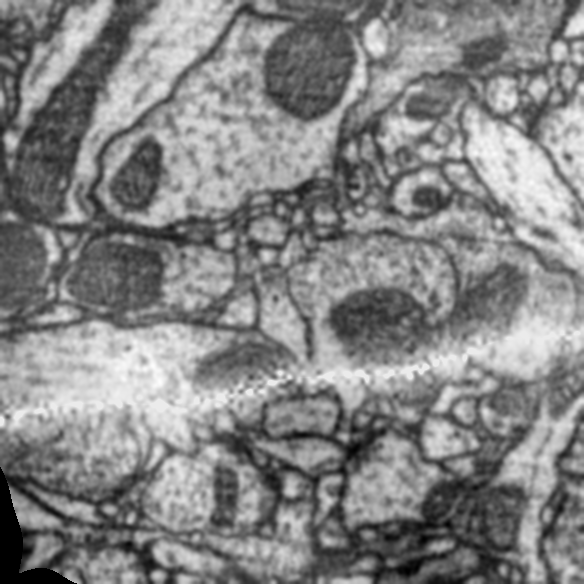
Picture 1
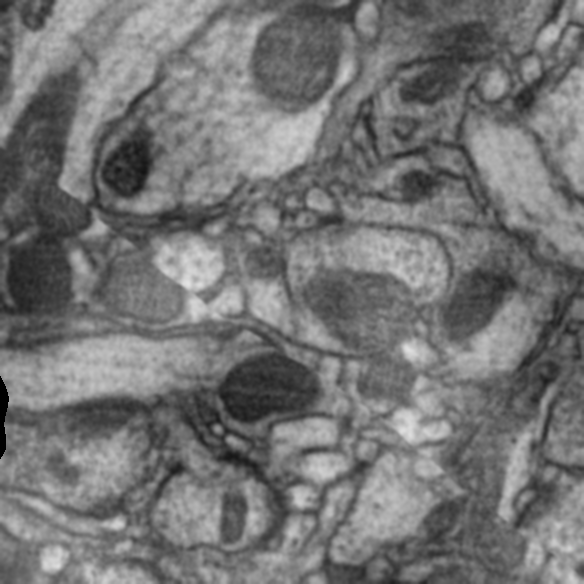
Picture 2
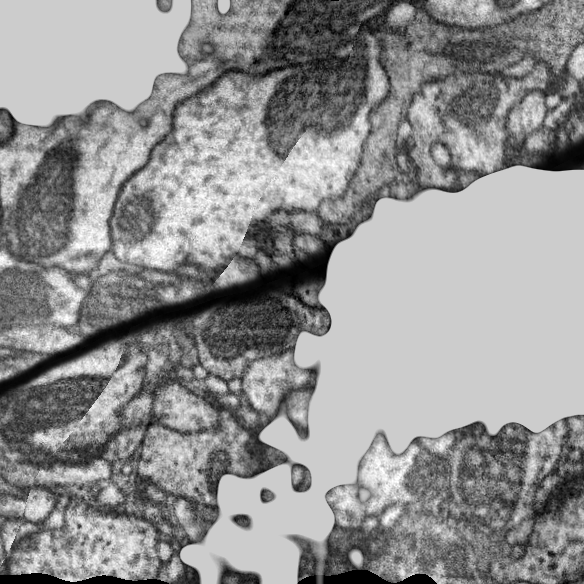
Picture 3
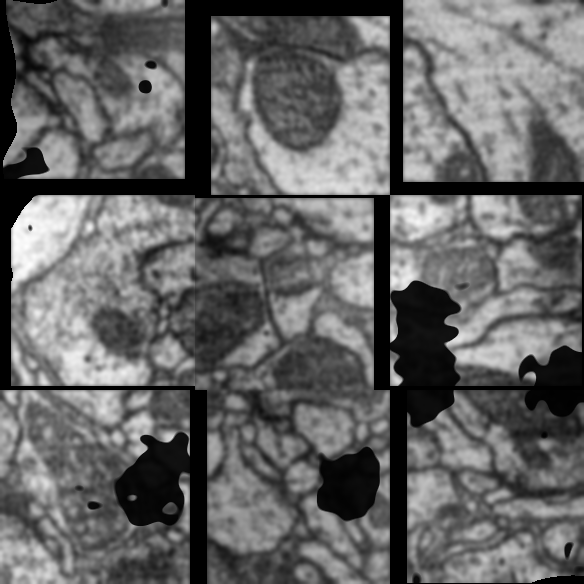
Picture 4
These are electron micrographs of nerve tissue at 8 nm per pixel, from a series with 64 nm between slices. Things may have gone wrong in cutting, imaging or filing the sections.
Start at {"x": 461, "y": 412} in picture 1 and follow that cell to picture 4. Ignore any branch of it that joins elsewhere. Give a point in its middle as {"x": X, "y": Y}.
{"x": 138, "y": 427}

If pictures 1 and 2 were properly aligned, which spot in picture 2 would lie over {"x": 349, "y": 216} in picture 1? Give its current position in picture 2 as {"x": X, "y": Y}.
{"x": 342, "y": 201}

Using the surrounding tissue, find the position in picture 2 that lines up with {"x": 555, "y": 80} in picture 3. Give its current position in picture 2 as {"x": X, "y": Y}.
{"x": 518, "y": 59}

